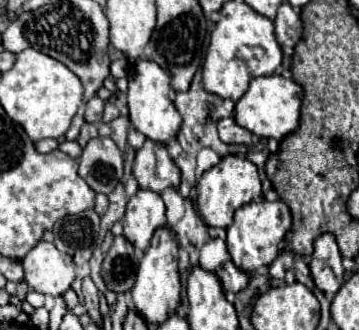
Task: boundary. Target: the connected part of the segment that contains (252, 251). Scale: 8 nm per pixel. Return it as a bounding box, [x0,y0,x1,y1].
[226,201,292,273]

